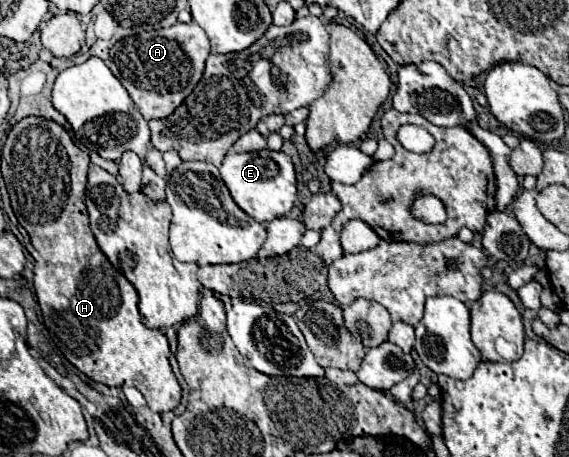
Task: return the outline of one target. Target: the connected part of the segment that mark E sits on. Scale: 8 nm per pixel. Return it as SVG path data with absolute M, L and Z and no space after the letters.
M262 149L258 153L230 151L220 165L220 175L226 187L230 189L230 195L236 201L236 205L258 223L284 217L296 203L296 171L292 159L282 151L270 149Z

